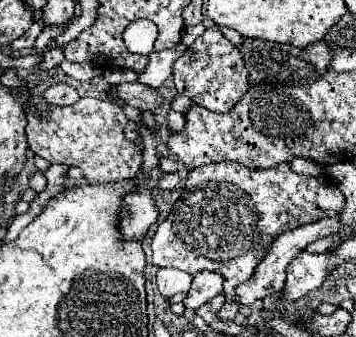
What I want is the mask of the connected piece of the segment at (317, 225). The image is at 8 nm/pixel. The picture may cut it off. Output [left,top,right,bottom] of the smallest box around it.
[237,218,339,306]

